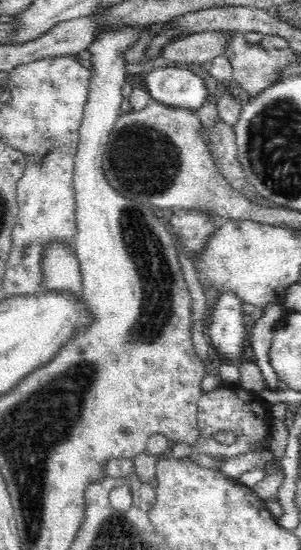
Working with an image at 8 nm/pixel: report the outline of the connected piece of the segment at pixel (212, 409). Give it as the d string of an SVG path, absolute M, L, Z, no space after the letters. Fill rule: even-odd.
M219 386L213 392L203 392L203 396L200 398L198 404L198 440L194 444L186 443L174 443L170 442L170 448L168 455L181 459L190 454L207 454L210 456L216 456L216 458L230 458L230 456L240 456L240 454L250 453L250 450L254 448L256 442L267 438L270 430L270 405L265 403L262 398L254 392L247 392L241 386L240 387L226 387ZM218 432L234 432L236 440L233 444L222 444L216 440L216 434Z

